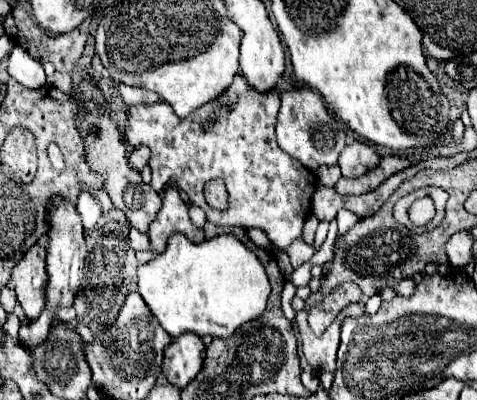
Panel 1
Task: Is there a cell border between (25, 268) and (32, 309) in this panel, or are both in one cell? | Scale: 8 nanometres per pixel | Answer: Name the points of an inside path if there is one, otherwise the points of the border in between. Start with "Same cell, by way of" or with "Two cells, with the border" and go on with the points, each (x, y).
Same cell, by way of (29, 289)

